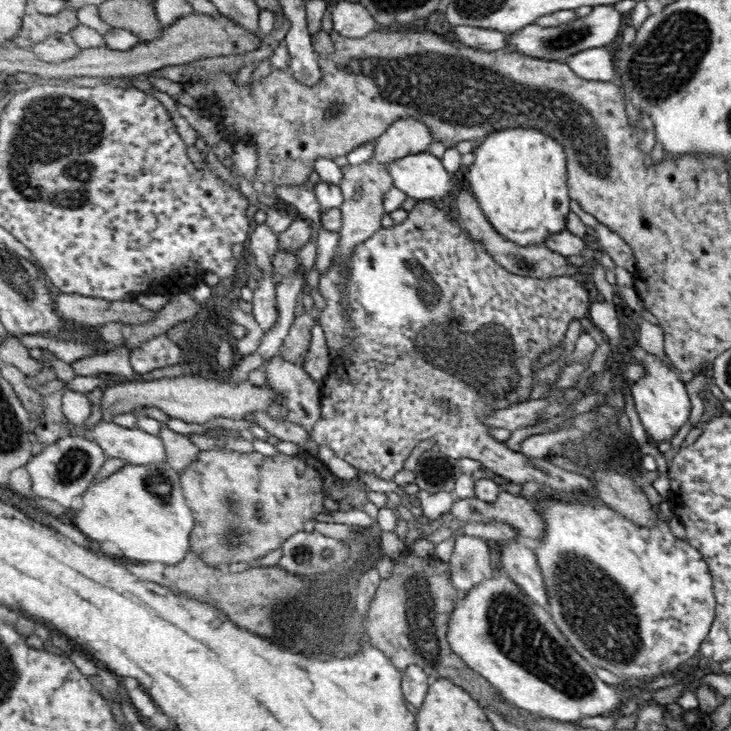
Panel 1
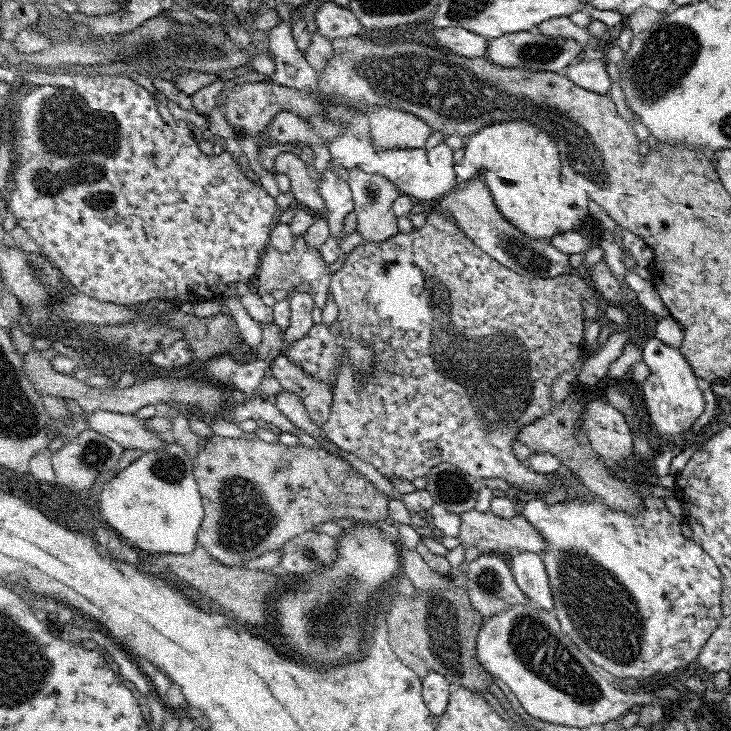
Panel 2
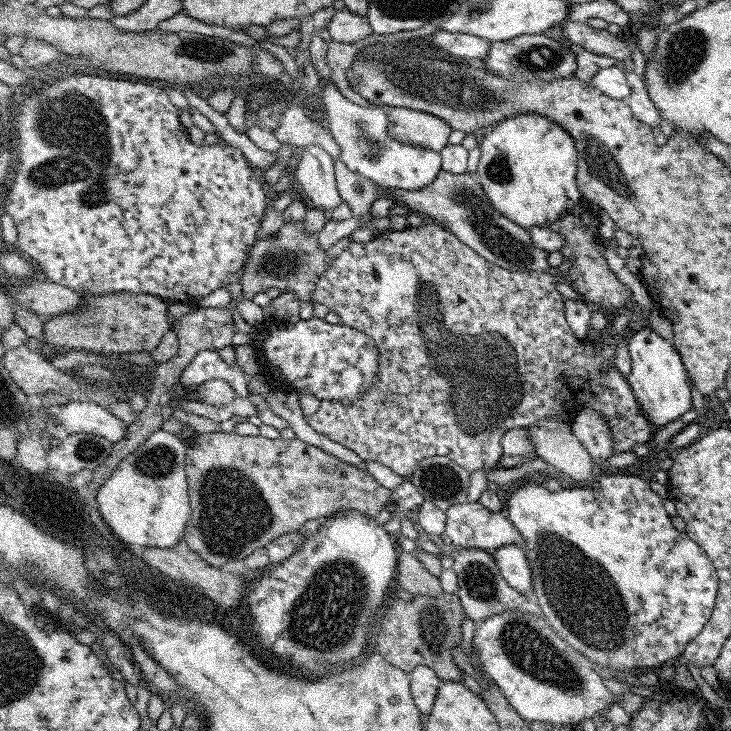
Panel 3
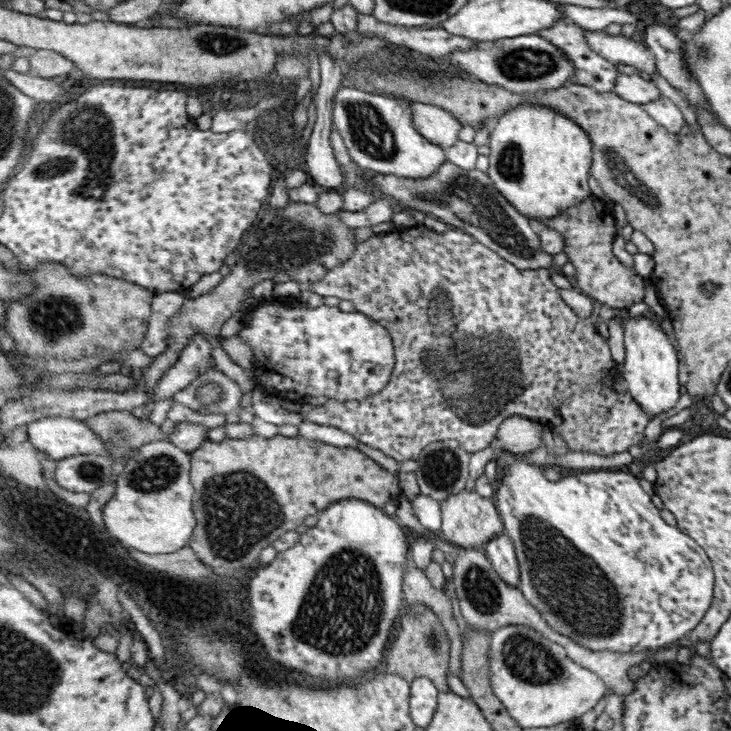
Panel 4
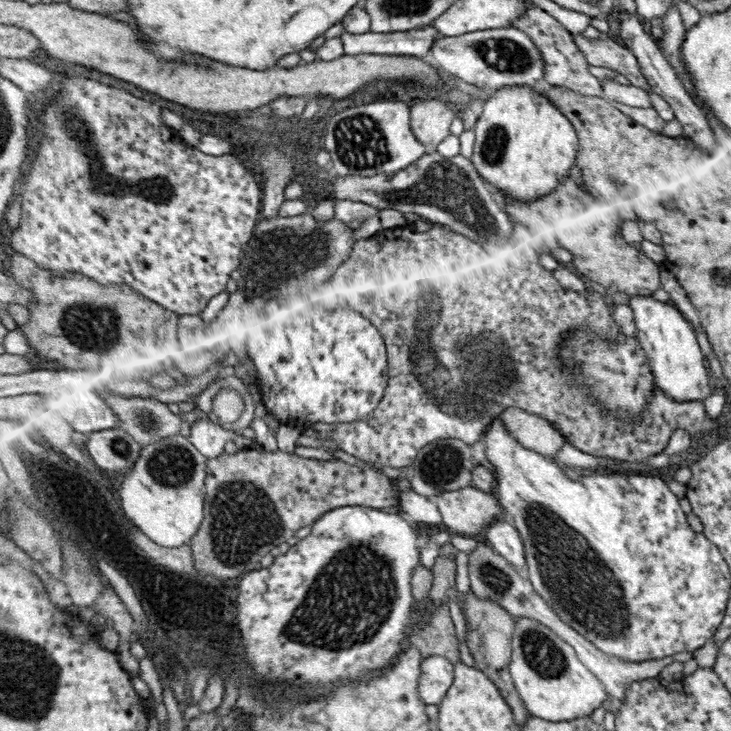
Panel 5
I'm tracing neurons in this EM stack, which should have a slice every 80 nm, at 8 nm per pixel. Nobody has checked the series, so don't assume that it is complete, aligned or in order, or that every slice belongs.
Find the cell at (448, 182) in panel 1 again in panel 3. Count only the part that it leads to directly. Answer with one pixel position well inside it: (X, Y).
(363, 132)

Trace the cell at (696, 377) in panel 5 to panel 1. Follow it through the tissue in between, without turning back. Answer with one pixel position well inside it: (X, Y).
(660, 399)

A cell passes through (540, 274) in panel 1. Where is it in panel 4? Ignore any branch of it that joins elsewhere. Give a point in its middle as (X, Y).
(468, 202)

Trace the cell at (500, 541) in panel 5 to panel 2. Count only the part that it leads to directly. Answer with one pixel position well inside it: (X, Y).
(532, 575)

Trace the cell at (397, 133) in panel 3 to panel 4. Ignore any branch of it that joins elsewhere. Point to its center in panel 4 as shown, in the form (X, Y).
(440, 127)

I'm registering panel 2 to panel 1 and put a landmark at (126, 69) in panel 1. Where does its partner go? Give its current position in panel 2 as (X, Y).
(107, 58)

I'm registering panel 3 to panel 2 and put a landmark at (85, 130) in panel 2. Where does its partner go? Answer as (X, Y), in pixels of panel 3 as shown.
(72, 127)

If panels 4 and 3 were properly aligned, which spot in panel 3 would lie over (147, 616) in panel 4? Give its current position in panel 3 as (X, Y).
(137, 612)

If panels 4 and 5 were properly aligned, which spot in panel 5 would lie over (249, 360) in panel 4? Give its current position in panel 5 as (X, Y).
(260, 376)

